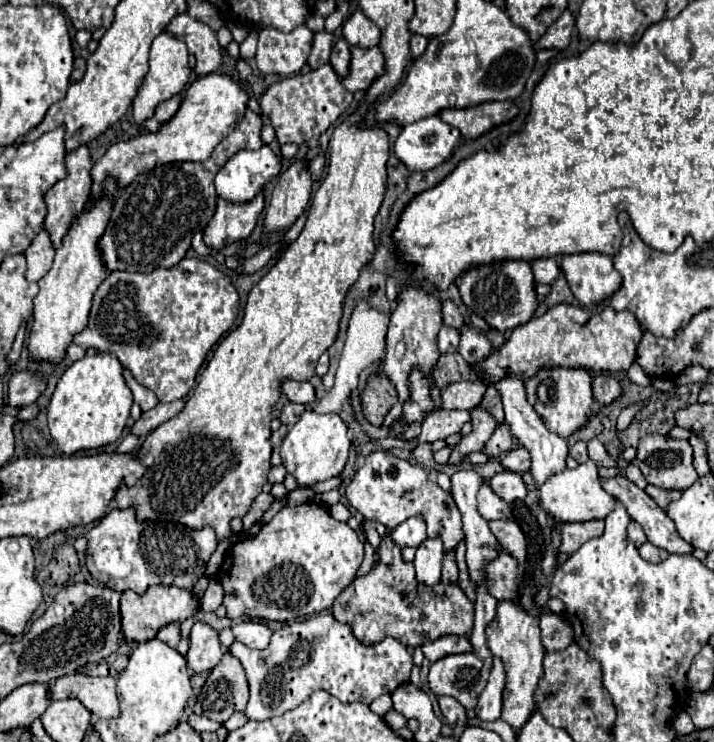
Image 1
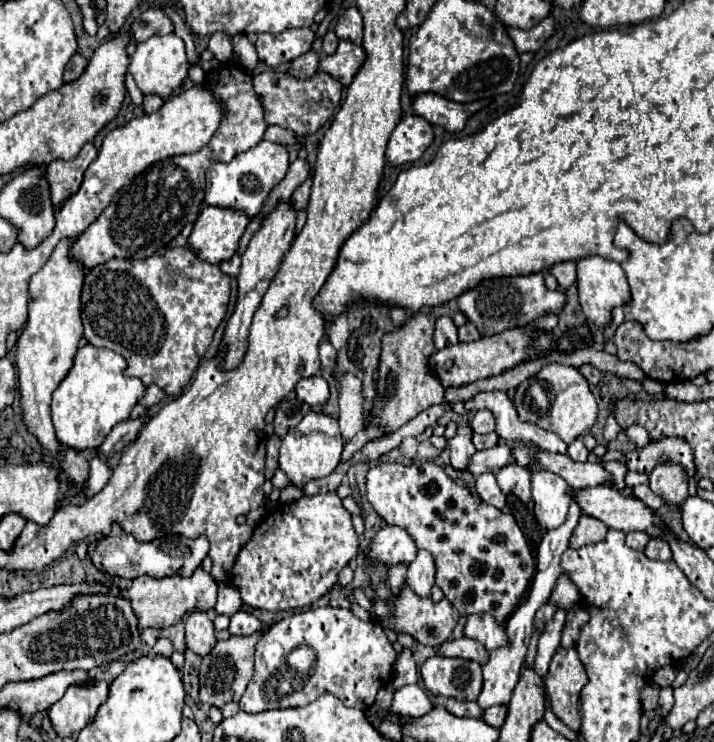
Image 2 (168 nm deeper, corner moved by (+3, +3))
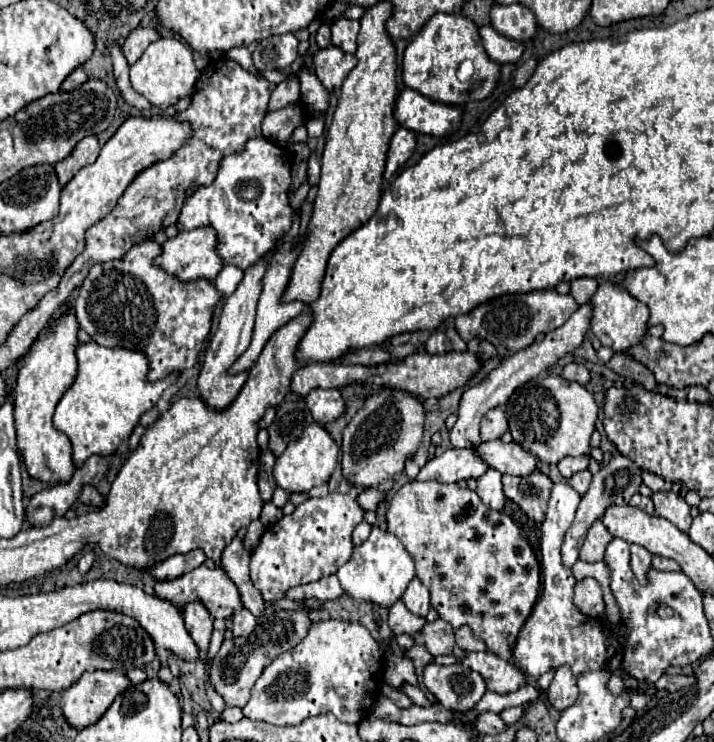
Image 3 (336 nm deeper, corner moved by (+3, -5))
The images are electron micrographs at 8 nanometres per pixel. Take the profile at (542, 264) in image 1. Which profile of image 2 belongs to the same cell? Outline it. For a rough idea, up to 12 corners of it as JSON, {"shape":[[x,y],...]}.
{"shape":[[558,262],[548,270],[568,288],[576,280],[574,262]]}

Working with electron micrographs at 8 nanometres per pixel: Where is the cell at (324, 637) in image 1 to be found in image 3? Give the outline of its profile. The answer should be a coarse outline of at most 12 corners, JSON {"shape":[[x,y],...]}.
{"shape":[[312,624],[264,668],[242,712],[358,724],[382,686],[364,626]]}

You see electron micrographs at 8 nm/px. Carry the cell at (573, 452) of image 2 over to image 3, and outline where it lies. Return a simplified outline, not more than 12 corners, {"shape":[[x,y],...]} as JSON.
{"shape":[[588,470],[568,480],[580,496],[588,492],[592,474]]}

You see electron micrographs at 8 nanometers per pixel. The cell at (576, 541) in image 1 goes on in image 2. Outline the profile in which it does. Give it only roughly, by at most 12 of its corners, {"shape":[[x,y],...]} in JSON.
{"shape":[[582,516],[572,532],[570,548],[600,542],[608,528]]}

